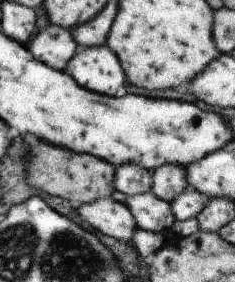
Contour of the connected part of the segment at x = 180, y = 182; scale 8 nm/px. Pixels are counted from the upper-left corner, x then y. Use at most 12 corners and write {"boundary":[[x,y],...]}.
{"boundary":[[182,166],[151,171],[151,192],[171,202],[188,187]]}

